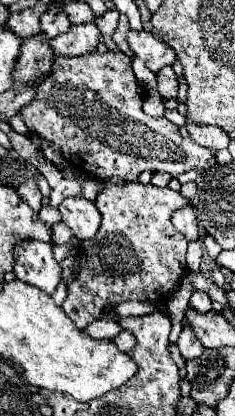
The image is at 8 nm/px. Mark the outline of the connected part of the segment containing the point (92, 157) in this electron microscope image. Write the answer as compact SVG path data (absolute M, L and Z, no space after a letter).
M87 53L81 57L57 57L51 73L45 77L41 89L37 89L37 97L21 109L21 117L31 133L53 141L65 157L71 159L77 171L89 173L91 177L107 179L121 177L125 181L137 181L137 175L143 171L167 171L177 177L183 171L197 169L207 171L215 165L215 151L195 143L191 137L181 137L177 125L167 121L165 117L153 119L143 113L143 95L141 85L137 83L131 61L123 53Z

